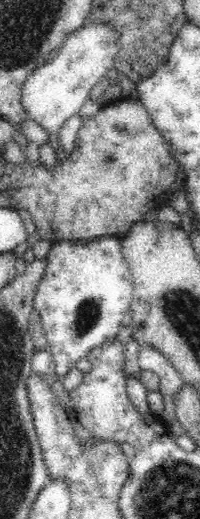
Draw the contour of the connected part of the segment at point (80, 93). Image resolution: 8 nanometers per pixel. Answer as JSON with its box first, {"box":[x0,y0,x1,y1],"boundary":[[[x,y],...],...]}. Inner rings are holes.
{"box":[21,21,117,151],"boundary":[[[90,21],[68,35],[67,42],[57,51],[57,56],[49,63],[44,63],[33,69],[29,76],[25,78],[21,85],[21,108],[28,118],[44,127],[50,134],[50,145],[57,151],[59,148],[58,132],[64,126],[64,122],[74,114],[80,112],[82,104],[90,97],[92,88],[102,77],[106,77],[108,71],[114,68],[113,56],[117,52],[117,32],[113,28],[105,25],[93,25]]]}

